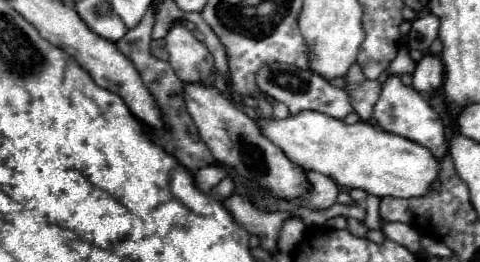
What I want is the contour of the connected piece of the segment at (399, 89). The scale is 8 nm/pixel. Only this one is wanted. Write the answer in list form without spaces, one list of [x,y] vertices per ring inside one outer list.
[[[389,74],[381,82],[381,94],[373,110],[373,118],[377,124],[391,134],[405,136],[417,144],[427,146],[437,158],[443,158],[447,154],[447,138],[445,138],[445,126],[439,118],[439,114],[431,108],[431,104],[413,88],[405,86],[397,74]]]

